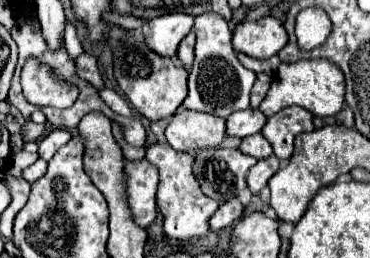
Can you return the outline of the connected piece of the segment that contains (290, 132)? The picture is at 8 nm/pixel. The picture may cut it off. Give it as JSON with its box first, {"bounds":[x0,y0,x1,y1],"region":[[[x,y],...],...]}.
{"bounds":[262,107,314,161],"region":[[[286,107],[276,115],[268,117],[262,127],[262,135],[270,141],[274,155],[280,161],[288,161],[294,151],[294,137],[304,131],[314,131],[310,111],[302,107]]]}

